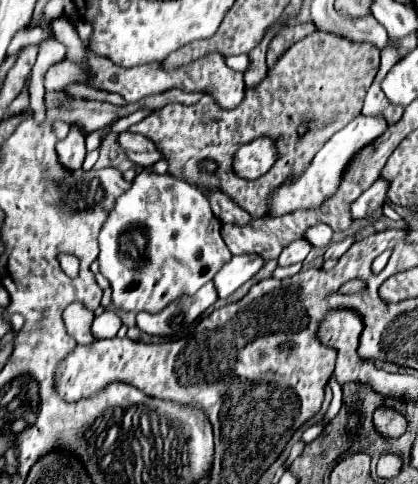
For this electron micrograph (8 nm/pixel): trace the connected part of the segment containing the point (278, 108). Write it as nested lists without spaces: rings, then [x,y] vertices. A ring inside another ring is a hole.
[[[315,31],[285,51],[275,69],[269,71],[267,79],[255,89],[247,89],[245,99],[237,109],[221,109],[209,95],[203,95],[195,105],[169,103],[163,109],[149,113],[143,121],[131,125],[129,131],[119,133],[117,143],[125,155],[141,167],[157,163],[165,155],[169,161],[169,175],[195,185],[203,193],[211,193],[209,203],[221,223],[249,225],[253,217],[267,215],[269,193],[291,173],[303,171],[313,159],[315,151],[323,147],[323,141],[327,141],[333,133],[343,129],[351,119],[355,119],[355,115],[361,113],[363,99],[377,71],[379,49],[375,45],[357,43],[335,33]],[[305,123],[309,129],[303,137],[299,137],[297,129]],[[259,137],[269,137],[275,143],[275,165],[259,179],[241,179],[231,167],[235,151],[243,143],[251,143],[251,139]],[[201,159],[215,159],[219,163],[217,173],[203,173],[197,167]],[[213,191],[221,193],[213,195]]]

